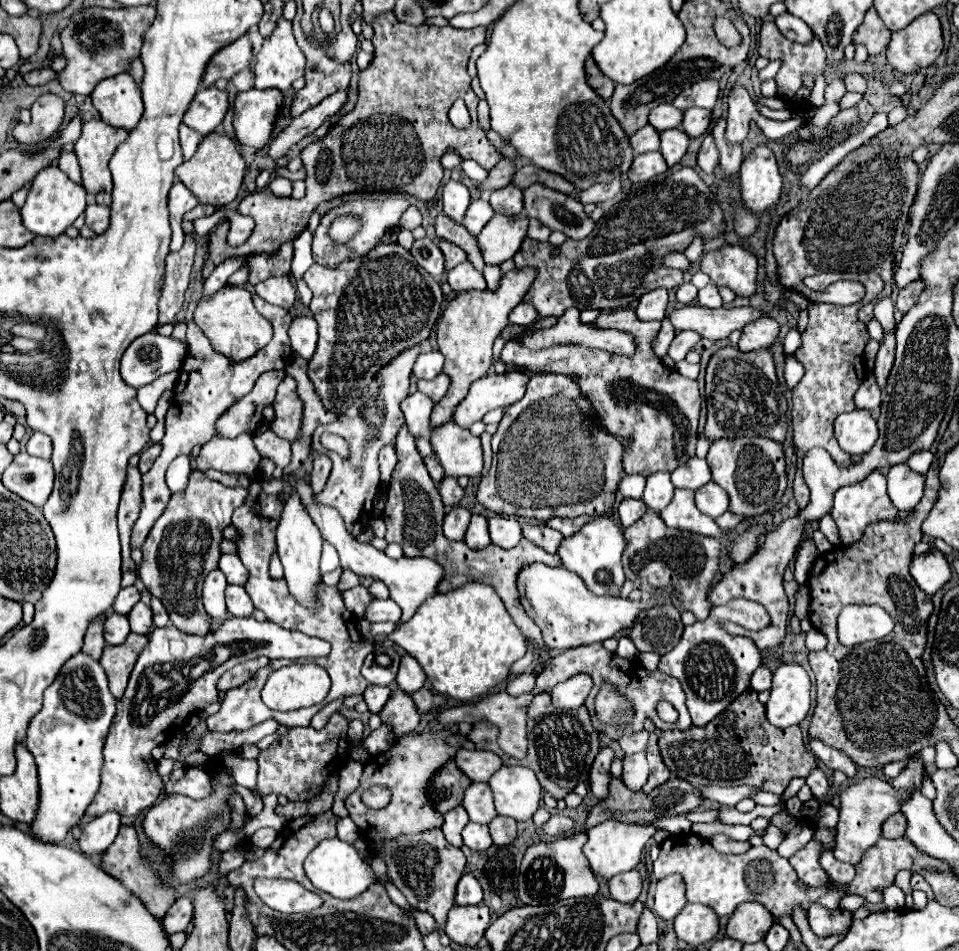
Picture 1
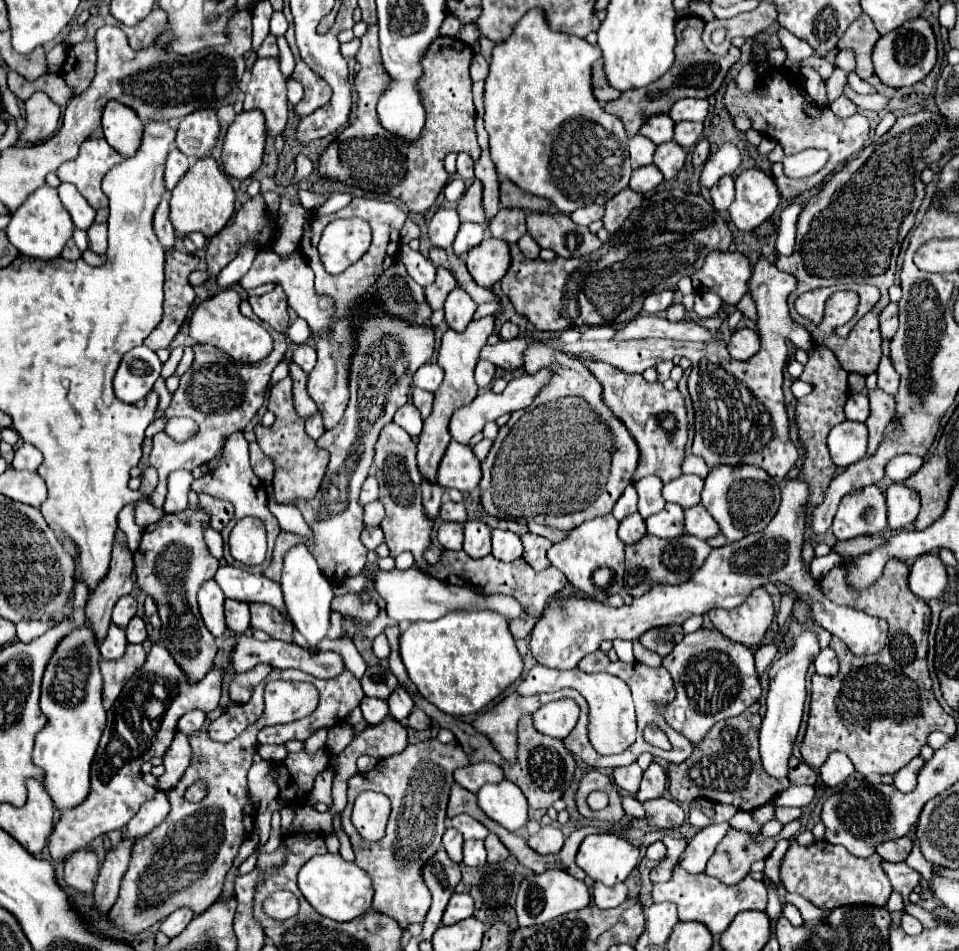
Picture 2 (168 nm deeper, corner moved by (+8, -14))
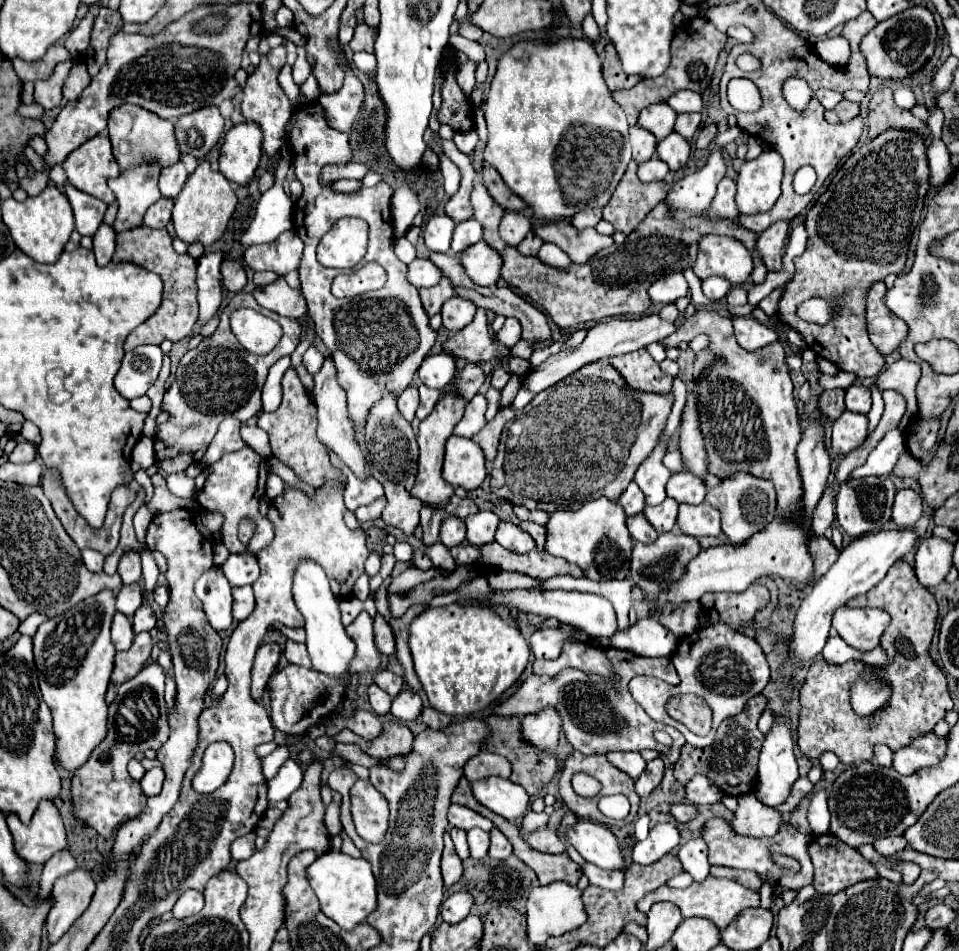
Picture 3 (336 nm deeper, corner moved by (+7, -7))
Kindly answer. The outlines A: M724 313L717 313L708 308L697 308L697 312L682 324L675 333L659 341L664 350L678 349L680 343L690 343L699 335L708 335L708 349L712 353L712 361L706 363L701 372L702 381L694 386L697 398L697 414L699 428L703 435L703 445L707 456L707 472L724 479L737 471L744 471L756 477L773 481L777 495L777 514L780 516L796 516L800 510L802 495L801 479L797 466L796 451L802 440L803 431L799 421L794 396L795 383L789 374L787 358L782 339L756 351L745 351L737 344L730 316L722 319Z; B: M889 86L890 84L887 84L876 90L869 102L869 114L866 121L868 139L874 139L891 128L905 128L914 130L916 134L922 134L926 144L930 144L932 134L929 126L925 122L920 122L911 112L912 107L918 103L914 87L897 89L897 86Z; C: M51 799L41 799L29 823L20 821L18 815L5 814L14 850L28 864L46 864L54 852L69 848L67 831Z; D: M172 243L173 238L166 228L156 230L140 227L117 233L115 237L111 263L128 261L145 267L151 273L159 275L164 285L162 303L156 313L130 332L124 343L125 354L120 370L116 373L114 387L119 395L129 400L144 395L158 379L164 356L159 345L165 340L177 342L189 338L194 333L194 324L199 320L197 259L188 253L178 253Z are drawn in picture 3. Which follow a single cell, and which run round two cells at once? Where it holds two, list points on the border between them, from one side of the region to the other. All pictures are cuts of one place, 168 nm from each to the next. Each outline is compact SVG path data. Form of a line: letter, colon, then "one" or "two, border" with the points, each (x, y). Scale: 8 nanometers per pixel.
A: one
B: two, border (894, 87), (892, 90), (893, 100), (901, 108), (910, 110)
C: one
D: two, border (158, 346), (149, 343), (139, 344), (125, 353)

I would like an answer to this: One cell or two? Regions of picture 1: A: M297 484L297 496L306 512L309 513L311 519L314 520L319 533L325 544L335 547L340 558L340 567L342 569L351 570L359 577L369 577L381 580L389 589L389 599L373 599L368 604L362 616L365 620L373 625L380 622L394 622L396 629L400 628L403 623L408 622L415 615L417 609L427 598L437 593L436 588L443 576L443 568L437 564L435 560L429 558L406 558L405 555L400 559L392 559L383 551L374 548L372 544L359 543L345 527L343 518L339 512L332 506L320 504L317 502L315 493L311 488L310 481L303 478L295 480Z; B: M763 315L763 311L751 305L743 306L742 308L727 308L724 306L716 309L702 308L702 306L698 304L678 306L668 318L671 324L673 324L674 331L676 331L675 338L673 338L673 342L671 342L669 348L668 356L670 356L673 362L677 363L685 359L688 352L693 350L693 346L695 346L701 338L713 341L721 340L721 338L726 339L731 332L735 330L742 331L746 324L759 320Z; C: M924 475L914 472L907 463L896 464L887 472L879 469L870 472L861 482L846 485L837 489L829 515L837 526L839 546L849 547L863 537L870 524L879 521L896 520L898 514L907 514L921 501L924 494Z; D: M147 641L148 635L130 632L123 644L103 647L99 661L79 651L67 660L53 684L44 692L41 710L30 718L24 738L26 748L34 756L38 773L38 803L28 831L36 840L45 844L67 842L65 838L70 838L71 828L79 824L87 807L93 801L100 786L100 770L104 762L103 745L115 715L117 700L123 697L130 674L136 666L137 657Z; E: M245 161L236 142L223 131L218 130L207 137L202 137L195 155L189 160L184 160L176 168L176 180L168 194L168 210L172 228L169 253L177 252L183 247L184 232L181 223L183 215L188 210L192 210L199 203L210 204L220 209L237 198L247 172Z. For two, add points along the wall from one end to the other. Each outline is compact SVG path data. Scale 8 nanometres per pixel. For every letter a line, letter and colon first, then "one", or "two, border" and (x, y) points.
A: two, border (389, 599), (396, 603), (401, 612), (401, 616), (396, 623)
B: two, border (676, 333), (682, 329), (691, 329), (702, 337)
C: two, border (886, 472), (886, 493), (892, 505), (899, 512)
D: two, border (98, 661), (106, 675), (109, 691), (116, 700)
E: two, border (176, 179), (181, 181), (200, 202)

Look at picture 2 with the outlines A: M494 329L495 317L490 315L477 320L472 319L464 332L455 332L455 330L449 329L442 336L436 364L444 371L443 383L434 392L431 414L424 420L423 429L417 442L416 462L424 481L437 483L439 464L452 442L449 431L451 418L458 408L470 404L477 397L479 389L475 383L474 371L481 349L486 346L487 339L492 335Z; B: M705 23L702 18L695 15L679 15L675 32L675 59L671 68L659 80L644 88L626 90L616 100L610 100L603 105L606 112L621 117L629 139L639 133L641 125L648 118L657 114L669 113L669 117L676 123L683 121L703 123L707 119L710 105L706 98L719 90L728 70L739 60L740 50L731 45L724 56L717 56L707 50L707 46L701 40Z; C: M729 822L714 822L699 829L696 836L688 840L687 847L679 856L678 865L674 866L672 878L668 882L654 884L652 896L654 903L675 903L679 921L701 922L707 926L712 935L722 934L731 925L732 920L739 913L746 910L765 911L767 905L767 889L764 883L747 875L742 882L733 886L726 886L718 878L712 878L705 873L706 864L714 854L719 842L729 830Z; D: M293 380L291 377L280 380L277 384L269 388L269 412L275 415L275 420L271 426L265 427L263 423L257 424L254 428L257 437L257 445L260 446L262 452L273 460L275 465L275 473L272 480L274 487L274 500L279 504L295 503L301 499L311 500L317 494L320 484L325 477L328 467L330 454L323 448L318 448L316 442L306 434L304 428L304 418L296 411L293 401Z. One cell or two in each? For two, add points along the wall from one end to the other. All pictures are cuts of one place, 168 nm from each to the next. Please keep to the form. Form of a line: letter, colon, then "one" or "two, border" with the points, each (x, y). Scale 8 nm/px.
A: one
B: two, border (705, 99), (689, 96), (682, 97), (668, 112)
C: two, border (678, 865), (680, 864), (694, 874), (704, 873)
D: one

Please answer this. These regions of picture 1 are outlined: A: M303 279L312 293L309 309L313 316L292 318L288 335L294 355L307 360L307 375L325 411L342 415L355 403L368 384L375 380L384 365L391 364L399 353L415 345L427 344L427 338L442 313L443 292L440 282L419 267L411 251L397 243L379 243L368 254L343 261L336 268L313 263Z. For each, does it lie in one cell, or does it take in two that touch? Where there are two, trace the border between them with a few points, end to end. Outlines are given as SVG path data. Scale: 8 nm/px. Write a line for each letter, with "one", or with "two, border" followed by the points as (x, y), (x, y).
A: two, border (313, 316), (317, 324), (317, 340), (315, 349), (307, 361)

